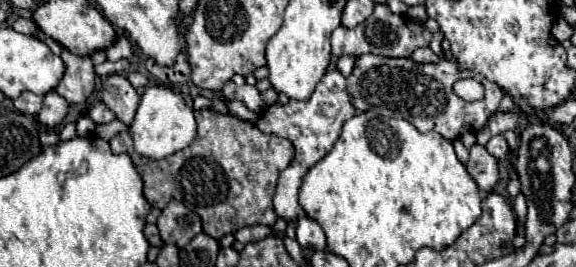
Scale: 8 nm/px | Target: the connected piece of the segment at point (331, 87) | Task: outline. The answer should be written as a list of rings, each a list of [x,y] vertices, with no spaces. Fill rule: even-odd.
[[[326,72],[324,78],[318,82],[314,94],[310,96],[310,100],[306,102],[298,102],[298,100],[290,100],[286,106],[276,106],[272,104],[258,120],[258,128],[262,132],[270,132],[270,134],[278,134],[284,136],[286,140],[290,140],[294,144],[296,156],[290,162],[290,166],[280,174],[278,180],[278,188],[276,188],[276,196],[274,196],[274,210],[278,216],[290,220],[296,220],[300,214],[300,204],[298,204],[298,192],[302,186],[302,178],[306,176],[306,172],[318,162],[322,160],[334,146],[334,142],[340,136],[342,124],[352,118],[356,114],[348,92],[346,92],[346,78],[338,72]]]

